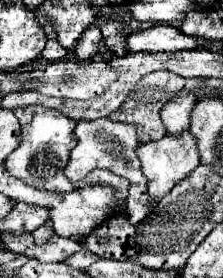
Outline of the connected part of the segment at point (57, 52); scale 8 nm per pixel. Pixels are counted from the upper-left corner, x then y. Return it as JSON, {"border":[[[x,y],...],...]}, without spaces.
{"border":[[[47,22],[44,31],[48,37],[48,42],[44,50],[41,52],[41,57],[50,62],[62,60],[67,55],[67,49],[58,43],[53,25],[50,22]]]}

